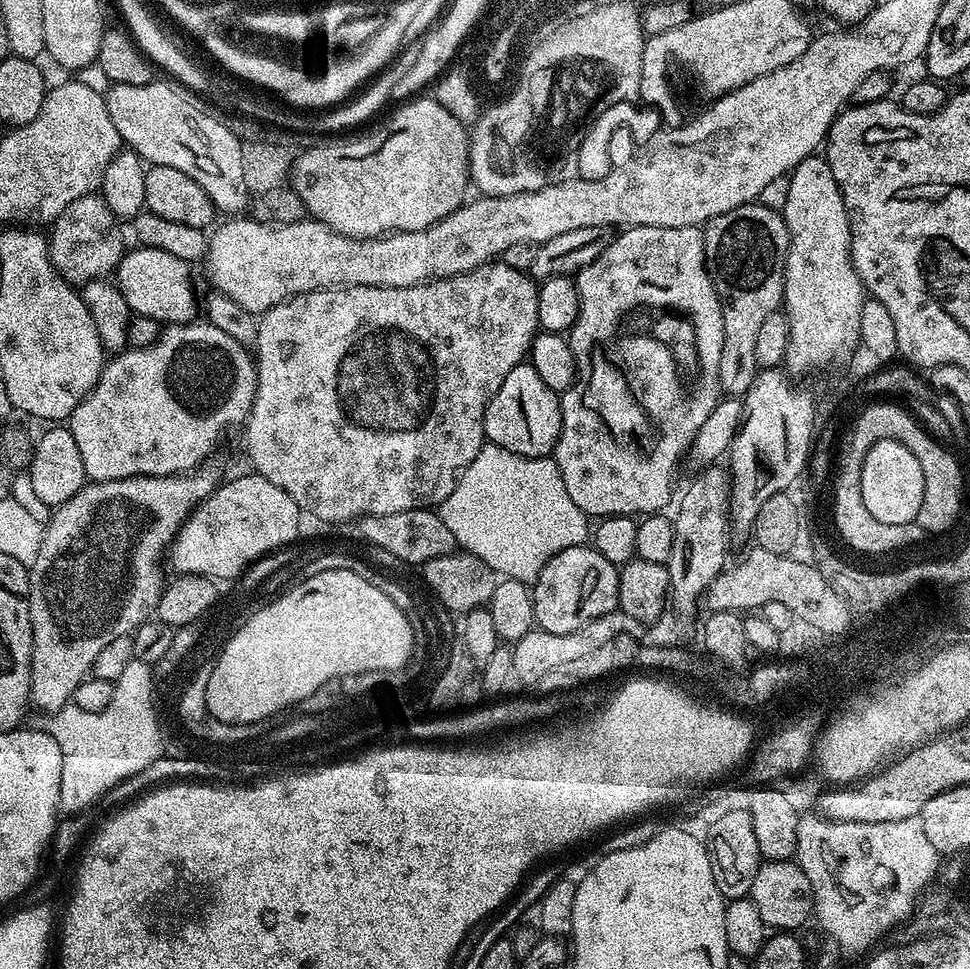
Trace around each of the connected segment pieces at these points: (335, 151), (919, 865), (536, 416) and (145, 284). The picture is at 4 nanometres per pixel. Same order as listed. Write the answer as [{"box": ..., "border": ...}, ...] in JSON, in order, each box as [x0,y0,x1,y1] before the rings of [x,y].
[{"box":[290,98,470,238],"border":[[[412,98],[399,105],[397,112],[389,118],[385,124],[369,130],[365,136],[356,136],[353,140],[336,140],[333,144],[316,144],[308,148],[304,153],[293,159],[290,171],[290,186],[302,198],[306,206],[308,216],[313,220],[320,220],[326,226],[330,226],[335,232],[341,232],[344,236],[358,236],[371,238],[374,236],[387,236],[389,232],[413,232],[414,230],[426,230],[430,225],[436,224],[442,218],[455,212],[457,208],[465,203],[464,191],[470,188],[470,132],[465,124],[458,122],[446,106],[442,106],[435,98],[420,100]]]},{"box":[795,816,941,952],"border":[[[919,816],[902,818],[896,822],[842,822],[841,820],[829,820],[819,818],[811,824],[808,818],[801,819],[798,826],[798,846],[796,847],[795,861],[800,865],[800,869],[810,878],[812,887],[812,903],[814,905],[814,916],[832,934],[833,938],[841,944],[848,952],[864,952],[875,940],[880,940],[895,924],[903,925],[912,915],[917,897],[925,887],[934,879],[937,868],[940,867],[941,853],[930,846],[930,841],[926,838],[926,830],[922,830],[922,822]]]},{"box":[483,362,561,459],"border":[[[530,362],[510,370],[494,398],[487,404],[483,418],[485,439],[499,448],[510,450],[528,459],[549,457],[561,432],[560,396],[538,377]]]},{"box":[114,246,197,326],"border":[[[132,246],[125,251],[114,273],[114,282],[126,298],[129,313],[150,318],[162,326],[190,324],[197,319],[196,292],[192,289],[192,276],[188,273],[189,261],[174,258],[166,250]]]}]

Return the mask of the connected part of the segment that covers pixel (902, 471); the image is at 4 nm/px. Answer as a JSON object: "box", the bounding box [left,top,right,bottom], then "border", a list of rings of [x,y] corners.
{"box":[860,440,923,523],"border":[[[879,440],[870,449],[864,459],[864,465],[860,471],[860,485],[862,486],[862,497],[866,507],[881,522],[888,523],[910,523],[915,521],[923,496],[922,466],[918,466],[918,458],[902,446],[897,440]]]}

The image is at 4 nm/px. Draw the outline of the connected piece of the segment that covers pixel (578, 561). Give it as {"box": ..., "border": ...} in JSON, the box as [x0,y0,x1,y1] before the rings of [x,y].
{"box":[530,544,620,636],"border":[[[579,544],[554,554],[546,566],[542,566],[538,578],[530,588],[535,627],[539,631],[561,636],[579,632],[590,622],[617,611],[620,607],[619,577],[619,567],[606,562],[606,558],[602,558],[602,554],[598,554],[594,547]]]}

